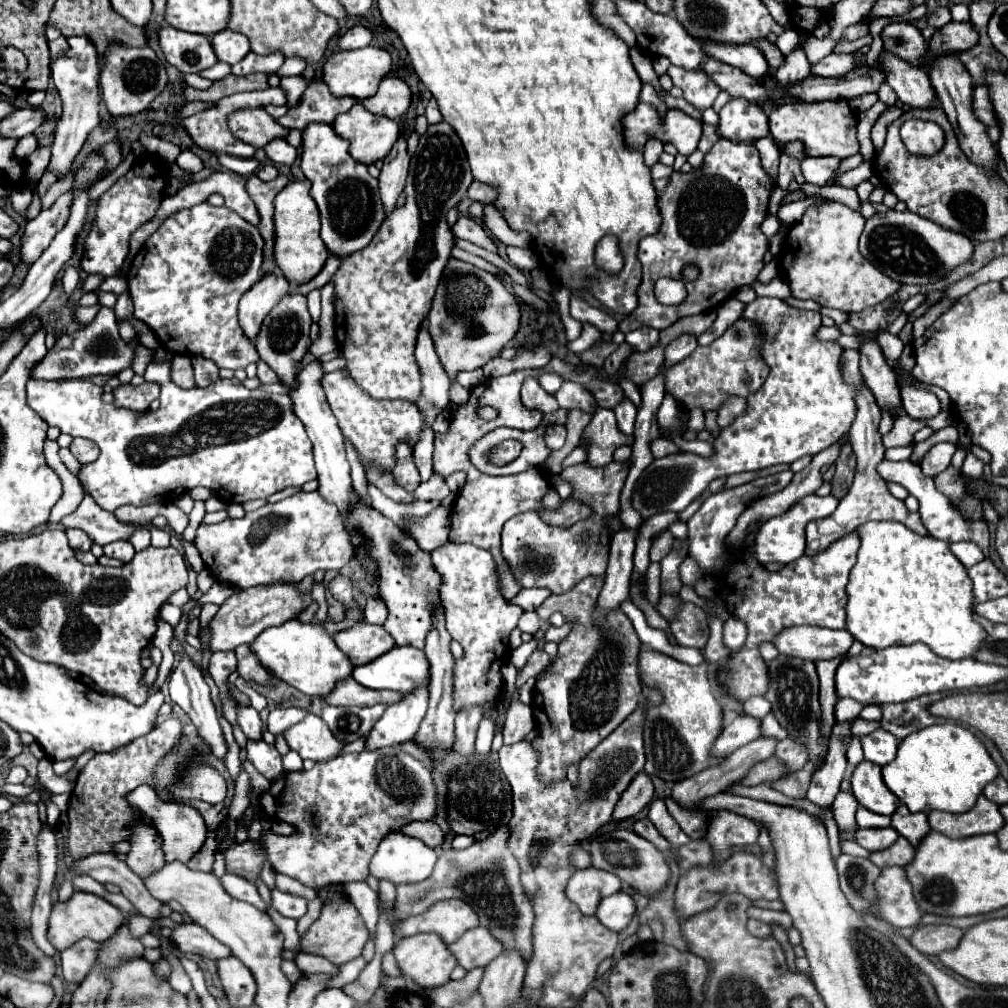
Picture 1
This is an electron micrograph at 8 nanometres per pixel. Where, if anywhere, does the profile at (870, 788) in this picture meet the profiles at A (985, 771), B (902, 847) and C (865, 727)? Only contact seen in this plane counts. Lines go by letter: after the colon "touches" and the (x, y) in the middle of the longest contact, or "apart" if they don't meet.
A: touches (889, 788)
B: apart
C: apart

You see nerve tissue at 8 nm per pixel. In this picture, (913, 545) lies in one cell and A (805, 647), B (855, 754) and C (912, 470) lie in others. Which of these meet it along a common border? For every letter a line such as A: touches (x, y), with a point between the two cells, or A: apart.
A: touches (850, 633)
B: apart
C: touches (938, 538)

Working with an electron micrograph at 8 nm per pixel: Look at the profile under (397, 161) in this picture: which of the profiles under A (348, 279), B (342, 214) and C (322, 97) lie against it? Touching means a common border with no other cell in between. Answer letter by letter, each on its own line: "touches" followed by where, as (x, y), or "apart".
A: touches (407, 174)
B: touches (380, 197)
C: apart

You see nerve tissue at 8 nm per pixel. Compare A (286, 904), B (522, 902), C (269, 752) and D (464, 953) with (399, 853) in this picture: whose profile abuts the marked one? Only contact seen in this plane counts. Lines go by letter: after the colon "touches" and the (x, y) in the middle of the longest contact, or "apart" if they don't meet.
A: apart
B: touches (421, 880)
C: apart
D: apart

